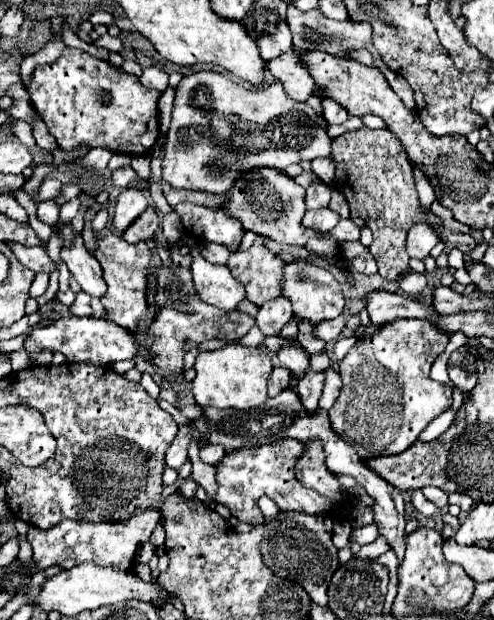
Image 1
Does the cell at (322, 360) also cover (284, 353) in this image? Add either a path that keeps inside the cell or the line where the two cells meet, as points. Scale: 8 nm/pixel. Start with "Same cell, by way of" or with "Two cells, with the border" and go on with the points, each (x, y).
Two cells, with the border (292, 378), (302, 375), (308, 369), (310, 365), (311, 354)

